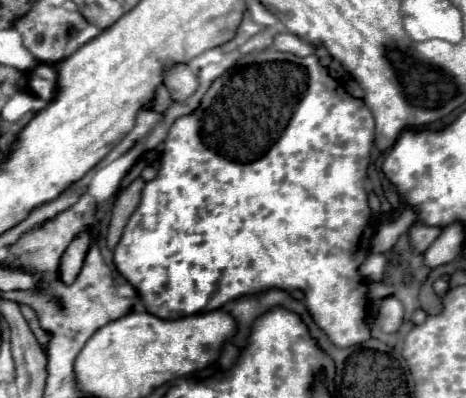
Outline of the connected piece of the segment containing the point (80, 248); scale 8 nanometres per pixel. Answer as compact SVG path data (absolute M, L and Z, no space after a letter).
M84 233L84 235L76 237L70 243L70 247L66 249L66 253L62 257L62 267L60 267L60 275L62 275L64 283L72 283L76 279L76 275L80 273L86 251L88 251L88 243L90 243L90 237Z

